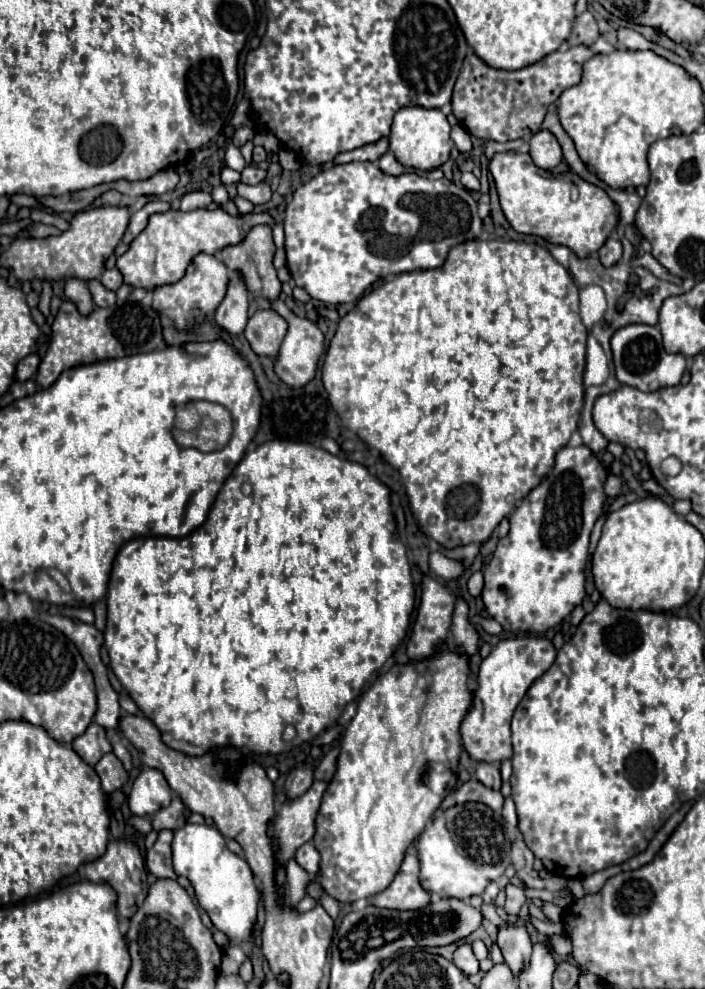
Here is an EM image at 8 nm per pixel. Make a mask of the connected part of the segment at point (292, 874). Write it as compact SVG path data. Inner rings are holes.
M291 860L287 864L287 902L289 902L289 908L299 904L299 900L305 896L305 888L309 882L311 882L311 876L295 860Z

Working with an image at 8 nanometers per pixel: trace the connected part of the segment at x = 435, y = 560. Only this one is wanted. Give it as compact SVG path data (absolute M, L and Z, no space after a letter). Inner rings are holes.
M431 552L431 556L429 556L429 568L431 568L431 572L435 572L437 576L441 576L445 580L459 578L461 572L465 570L465 566L463 566L461 560L451 560L451 558L443 556L441 552Z

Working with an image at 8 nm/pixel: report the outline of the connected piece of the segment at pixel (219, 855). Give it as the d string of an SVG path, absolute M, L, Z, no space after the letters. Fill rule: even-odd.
M185 824L175 830L173 836L173 870L179 876L187 876L197 904L209 914L213 926L229 936L229 940L237 944L245 944L249 940L249 932L257 918L257 902L259 890L253 880L253 872L249 864L233 854L227 848L223 834L209 824Z

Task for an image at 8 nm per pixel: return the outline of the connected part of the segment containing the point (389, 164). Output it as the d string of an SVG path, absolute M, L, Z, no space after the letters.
M387 152L385 156L379 158L379 168L381 168L385 174L389 174L389 176L399 176L399 174L405 172L405 166L397 162L397 158L393 156L393 152Z

